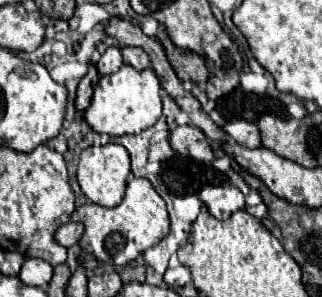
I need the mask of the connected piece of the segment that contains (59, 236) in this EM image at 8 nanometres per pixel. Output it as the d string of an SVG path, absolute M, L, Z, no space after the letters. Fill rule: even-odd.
M72 221L72 223L68 223L68 225L64 225L64 227L60 227L60 229L56 231L56 241L58 241L62 247L72 247L74 243L80 241L82 233L84 233L84 225Z

